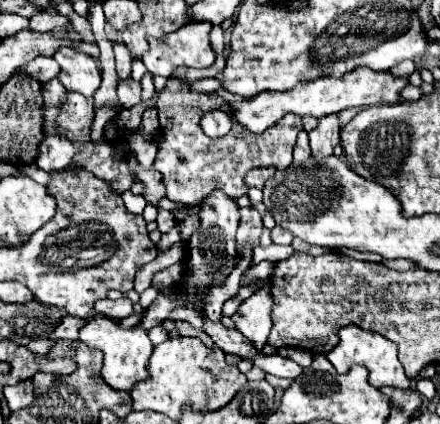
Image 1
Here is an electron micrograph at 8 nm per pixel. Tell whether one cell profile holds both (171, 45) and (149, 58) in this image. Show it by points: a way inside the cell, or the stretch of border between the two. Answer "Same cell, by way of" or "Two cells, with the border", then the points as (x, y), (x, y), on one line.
Same cell, by way of (161, 47)

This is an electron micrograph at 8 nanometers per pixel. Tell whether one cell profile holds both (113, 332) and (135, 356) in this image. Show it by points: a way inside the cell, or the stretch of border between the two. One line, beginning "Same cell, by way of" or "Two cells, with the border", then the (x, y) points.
Same cell, by way of (131, 338)

